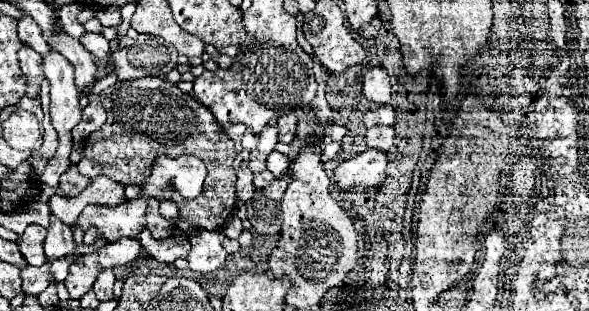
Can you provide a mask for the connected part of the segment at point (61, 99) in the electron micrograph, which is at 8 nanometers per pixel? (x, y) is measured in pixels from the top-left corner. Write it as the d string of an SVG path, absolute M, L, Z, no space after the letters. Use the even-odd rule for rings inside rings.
M50 51L44 61L44 75L46 79L50 81L50 97L52 97L52 103L50 103L50 117L52 117L52 125L58 133L58 149L56 149L56 157L48 163L44 175L42 175L42 181L56 187L58 185L58 175L62 175L62 171L66 171L70 167L70 151L72 151L72 129L80 123L82 119L82 109L78 105L78 99L80 99L80 93L74 85L74 67L70 65L70 61L66 61L60 53L54 53Z

